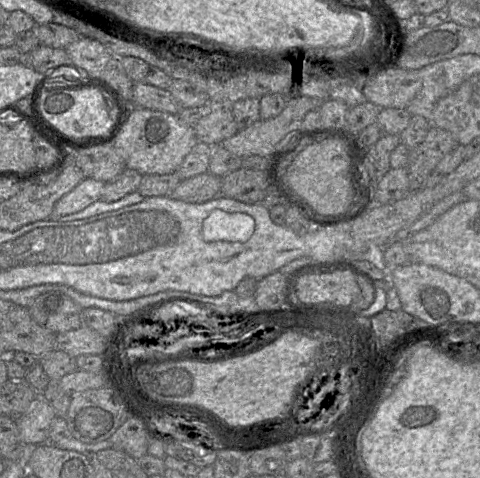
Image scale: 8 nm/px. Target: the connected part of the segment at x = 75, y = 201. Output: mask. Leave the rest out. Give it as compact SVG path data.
M84 178L73 190L56 202L53 215L49 219L59 219L62 216L84 210L100 200L104 186L105 182Z

